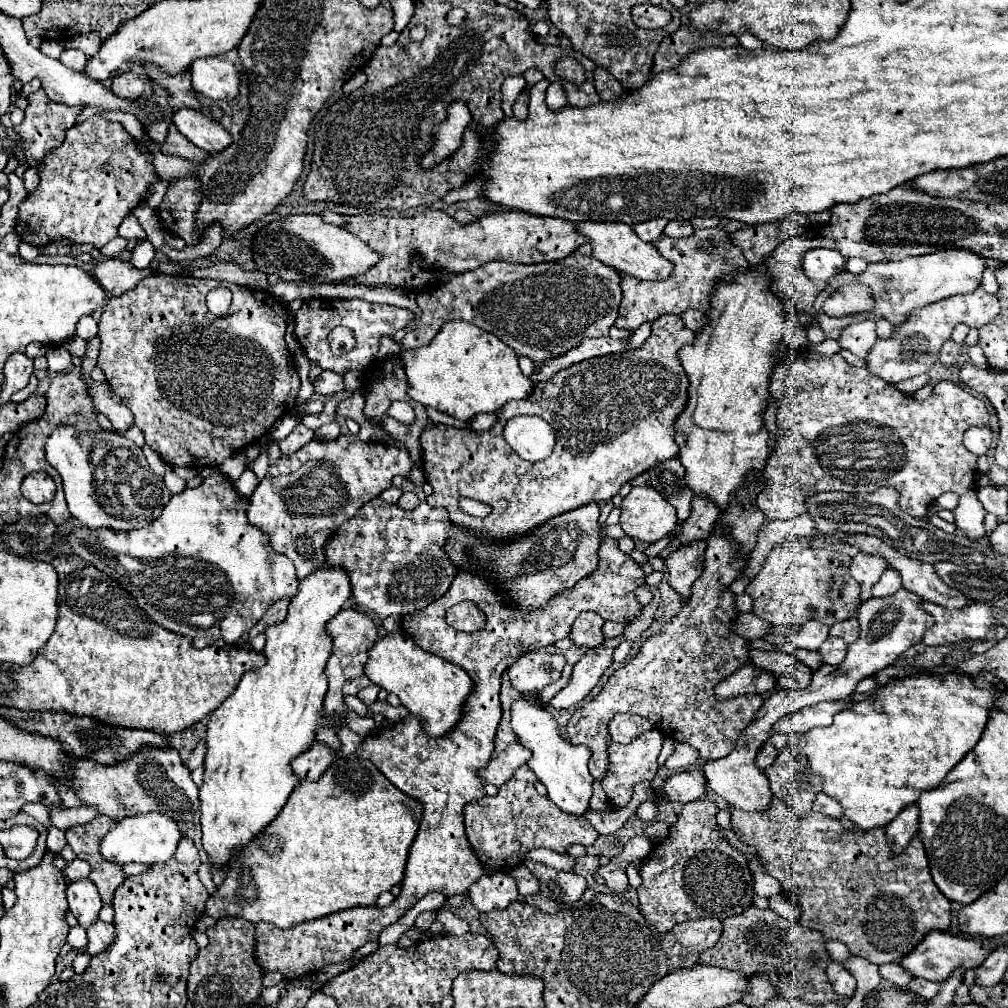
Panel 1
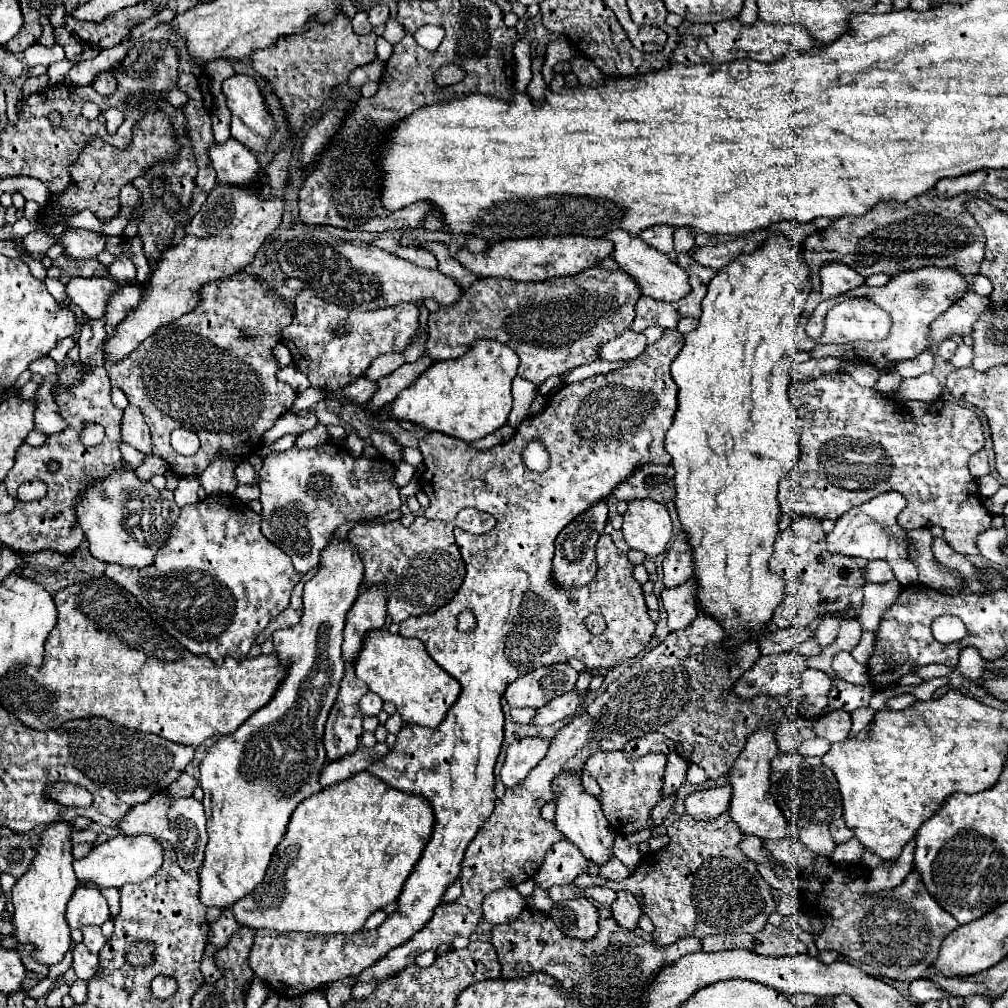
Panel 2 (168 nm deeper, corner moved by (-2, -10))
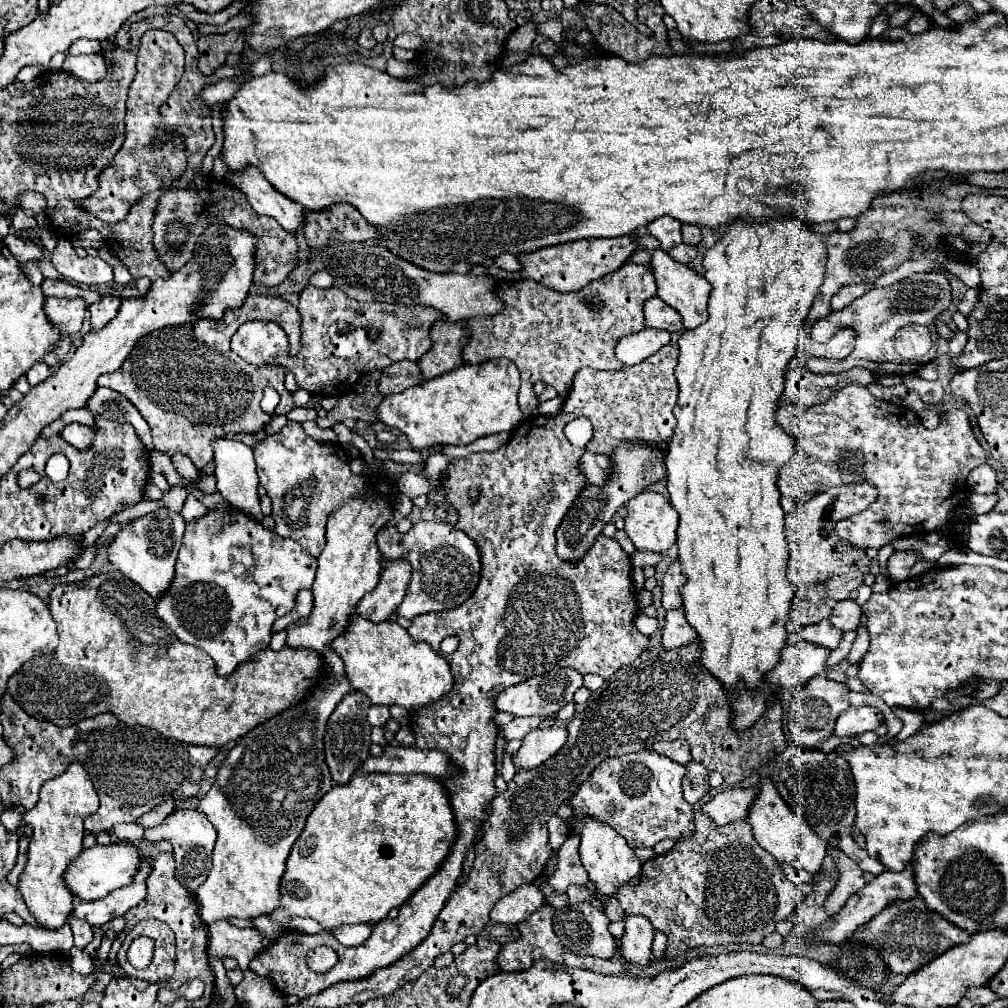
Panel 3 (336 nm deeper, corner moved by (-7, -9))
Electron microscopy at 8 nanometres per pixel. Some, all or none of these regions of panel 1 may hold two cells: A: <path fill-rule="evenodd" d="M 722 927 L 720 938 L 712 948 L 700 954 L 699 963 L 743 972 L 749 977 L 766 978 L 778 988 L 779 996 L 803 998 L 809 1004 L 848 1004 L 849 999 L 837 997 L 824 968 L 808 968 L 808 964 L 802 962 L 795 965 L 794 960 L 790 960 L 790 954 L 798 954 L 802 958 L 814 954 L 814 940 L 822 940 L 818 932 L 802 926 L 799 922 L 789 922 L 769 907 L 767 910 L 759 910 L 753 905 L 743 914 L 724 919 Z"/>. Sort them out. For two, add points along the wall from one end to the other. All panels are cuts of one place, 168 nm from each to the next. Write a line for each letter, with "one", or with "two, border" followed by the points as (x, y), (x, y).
A: one

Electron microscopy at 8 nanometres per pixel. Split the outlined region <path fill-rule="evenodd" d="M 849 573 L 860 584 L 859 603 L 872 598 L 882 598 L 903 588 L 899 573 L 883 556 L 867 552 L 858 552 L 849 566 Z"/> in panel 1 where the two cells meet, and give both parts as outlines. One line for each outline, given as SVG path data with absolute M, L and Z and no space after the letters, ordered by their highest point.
M858 552L849 566L849 573L855 578L857 584L860 584L861 593L859 603L864 603L872 596L872 585L876 585L882 573L889 564L883 556L867 552Z
M887 567L876 585L872 585L872 598L882 598L894 594L903 588L902 579L893 567Z

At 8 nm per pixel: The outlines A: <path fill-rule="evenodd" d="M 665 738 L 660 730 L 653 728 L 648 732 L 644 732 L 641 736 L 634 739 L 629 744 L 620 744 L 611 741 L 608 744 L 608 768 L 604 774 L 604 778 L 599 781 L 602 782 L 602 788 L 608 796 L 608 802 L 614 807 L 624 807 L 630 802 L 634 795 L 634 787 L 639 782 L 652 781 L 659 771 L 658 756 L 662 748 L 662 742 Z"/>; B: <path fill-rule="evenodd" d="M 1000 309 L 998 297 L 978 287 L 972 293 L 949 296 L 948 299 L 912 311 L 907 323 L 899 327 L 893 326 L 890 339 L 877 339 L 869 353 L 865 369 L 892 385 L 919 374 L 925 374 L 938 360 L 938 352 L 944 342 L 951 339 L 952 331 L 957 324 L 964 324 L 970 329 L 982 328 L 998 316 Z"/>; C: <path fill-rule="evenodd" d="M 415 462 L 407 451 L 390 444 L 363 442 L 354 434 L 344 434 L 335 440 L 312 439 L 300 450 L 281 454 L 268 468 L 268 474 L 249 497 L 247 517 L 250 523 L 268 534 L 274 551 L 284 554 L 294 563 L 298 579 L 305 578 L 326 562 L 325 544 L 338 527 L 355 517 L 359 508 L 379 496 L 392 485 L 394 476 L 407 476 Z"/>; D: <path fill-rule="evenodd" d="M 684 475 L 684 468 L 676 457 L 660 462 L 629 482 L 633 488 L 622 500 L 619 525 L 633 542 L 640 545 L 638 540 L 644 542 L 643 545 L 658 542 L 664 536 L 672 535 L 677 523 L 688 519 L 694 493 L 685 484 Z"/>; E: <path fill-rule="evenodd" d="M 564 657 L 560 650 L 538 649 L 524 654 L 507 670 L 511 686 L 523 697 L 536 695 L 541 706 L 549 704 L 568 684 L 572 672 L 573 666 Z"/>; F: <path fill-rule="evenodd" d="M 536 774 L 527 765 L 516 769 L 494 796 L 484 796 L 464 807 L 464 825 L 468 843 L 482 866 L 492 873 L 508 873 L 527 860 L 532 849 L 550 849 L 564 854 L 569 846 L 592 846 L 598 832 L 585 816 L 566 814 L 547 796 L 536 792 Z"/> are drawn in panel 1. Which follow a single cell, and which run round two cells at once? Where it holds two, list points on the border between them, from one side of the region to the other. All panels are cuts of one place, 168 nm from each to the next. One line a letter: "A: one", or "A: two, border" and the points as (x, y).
A: one
B: one
C: one
D: two, border (633, 487), (635, 485), (653, 487), (676, 510), (677, 522)
E: two, border (567, 664), (555, 682), (550, 683), (535, 694)
F: one

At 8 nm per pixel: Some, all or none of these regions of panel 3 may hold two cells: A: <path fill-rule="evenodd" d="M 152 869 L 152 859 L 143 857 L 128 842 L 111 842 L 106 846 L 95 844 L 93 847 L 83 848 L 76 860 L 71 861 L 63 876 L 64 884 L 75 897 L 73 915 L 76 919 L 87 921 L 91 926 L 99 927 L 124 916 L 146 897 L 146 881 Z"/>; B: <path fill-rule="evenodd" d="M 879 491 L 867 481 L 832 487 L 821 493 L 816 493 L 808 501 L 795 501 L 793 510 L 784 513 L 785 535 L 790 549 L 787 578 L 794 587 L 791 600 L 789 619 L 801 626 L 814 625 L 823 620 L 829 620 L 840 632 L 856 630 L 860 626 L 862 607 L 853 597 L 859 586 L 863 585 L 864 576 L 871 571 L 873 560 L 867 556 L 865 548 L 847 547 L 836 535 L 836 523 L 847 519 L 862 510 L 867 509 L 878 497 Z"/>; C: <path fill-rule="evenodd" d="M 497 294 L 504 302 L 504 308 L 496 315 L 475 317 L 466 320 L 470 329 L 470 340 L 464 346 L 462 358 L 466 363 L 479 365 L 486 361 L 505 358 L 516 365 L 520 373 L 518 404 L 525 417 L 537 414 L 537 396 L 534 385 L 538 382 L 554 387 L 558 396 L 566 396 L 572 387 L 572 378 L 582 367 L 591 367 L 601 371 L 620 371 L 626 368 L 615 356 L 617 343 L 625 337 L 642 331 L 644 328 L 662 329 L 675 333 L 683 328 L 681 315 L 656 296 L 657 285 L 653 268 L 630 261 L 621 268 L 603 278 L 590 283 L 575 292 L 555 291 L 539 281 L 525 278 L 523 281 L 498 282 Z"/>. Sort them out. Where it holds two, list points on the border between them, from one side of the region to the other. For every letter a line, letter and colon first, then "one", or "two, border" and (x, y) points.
A: two, border (143, 857), (138, 863), (129, 884), (116, 888), (100, 898), (75, 903)
B: two, border (852, 597), (840, 600), (833, 607), (828, 619)
C: two, border (655, 296), (651, 296), (643, 306), (644, 325), (646, 327)

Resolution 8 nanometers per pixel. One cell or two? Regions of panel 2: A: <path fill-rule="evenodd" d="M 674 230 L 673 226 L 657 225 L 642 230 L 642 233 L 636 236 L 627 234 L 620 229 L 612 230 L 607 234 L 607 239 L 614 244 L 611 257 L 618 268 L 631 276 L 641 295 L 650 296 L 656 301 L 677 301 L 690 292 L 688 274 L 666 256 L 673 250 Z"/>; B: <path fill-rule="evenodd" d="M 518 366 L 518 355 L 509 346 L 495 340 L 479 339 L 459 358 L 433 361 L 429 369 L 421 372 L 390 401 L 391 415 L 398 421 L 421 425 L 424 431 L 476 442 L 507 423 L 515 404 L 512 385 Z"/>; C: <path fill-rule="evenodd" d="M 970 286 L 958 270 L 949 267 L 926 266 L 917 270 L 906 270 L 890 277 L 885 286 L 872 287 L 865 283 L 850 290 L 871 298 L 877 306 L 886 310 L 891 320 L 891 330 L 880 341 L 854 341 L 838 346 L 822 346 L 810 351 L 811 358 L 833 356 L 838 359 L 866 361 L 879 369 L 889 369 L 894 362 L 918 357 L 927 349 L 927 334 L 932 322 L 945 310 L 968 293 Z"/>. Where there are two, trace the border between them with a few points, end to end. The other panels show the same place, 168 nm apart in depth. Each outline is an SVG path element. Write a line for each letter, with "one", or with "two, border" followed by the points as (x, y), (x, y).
A: two, border (639, 234), (648, 245), (666, 254)
B: one
C: one

